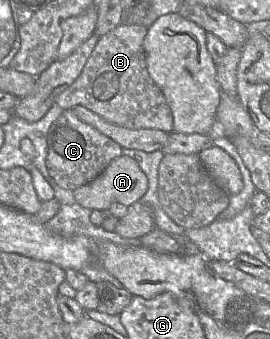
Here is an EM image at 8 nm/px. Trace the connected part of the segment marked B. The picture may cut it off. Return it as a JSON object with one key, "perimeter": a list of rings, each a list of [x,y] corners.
{"perimeter":[[[121,23],[101,36],[78,78],[55,98],[55,104],[64,110],[84,106],[128,129],[173,132],[171,109],[147,70],[143,46],[147,32],[145,26]]]}

